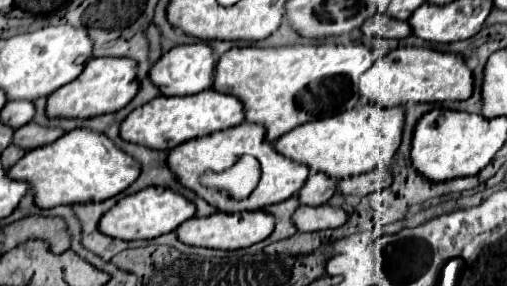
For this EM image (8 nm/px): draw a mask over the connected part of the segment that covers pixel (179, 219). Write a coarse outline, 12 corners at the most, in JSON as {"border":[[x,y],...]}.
{"border":[[151,186],[121,198],[99,230],[149,240],[197,212],[179,192]]}

